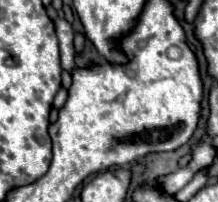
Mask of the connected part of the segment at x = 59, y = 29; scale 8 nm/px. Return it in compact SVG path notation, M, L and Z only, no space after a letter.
M56 19L56 35L58 35L60 47L60 60L62 69L72 73L76 69L74 63L74 31L66 19Z

